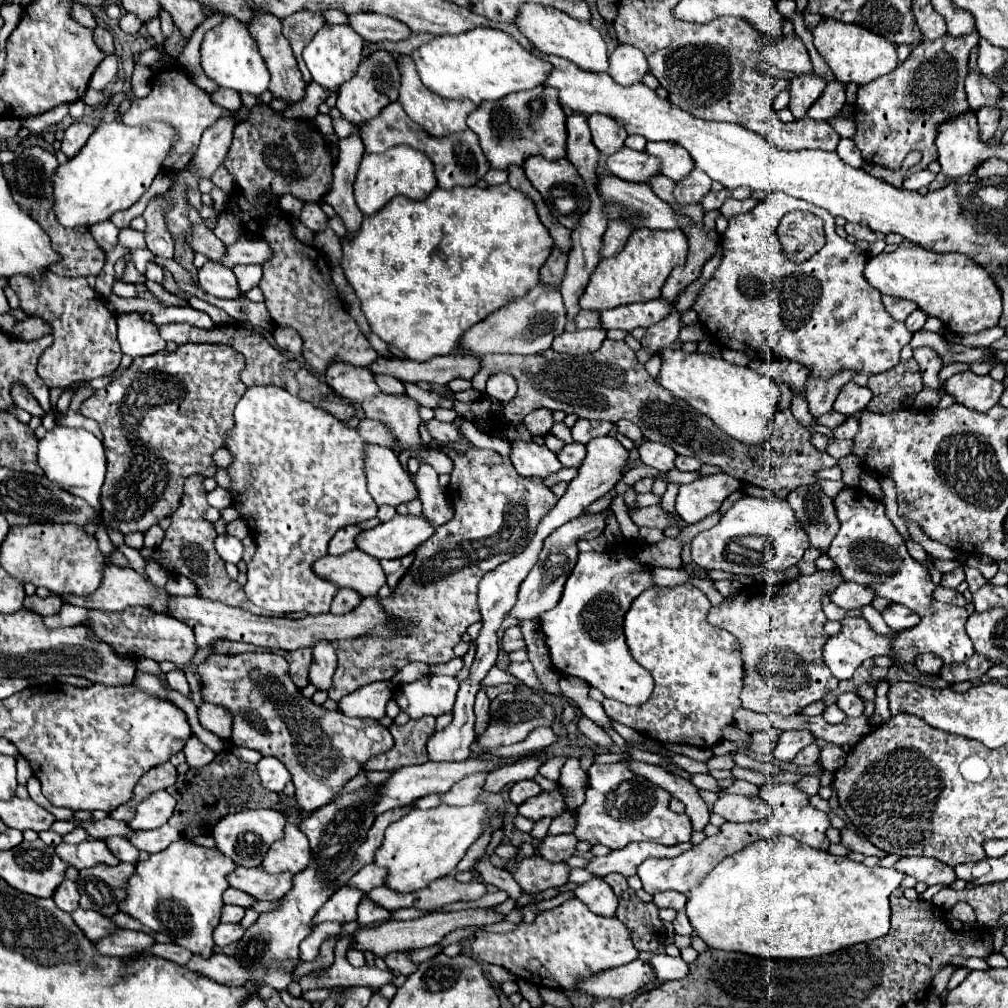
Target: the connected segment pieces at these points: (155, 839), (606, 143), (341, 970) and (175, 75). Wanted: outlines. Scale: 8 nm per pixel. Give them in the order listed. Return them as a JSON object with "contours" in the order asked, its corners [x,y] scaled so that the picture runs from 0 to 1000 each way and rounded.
{"contours":[[[[163,817],[161,821],[153,821],[153,823],[131,823],[129,827],[129,835],[147,847],[155,847],[161,845],[169,835],[177,833],[179,825],[175,821],[171,821],[169,817]]],[[[589,113],[589,115],[581,115],[581,121],[587,131],[587,141],[597,153],[605,155],[615,147],[619,147],[619,139],[623,133],[609,117],[599,113]]],[[[345,928],[341,933],[335,934],[331,942],[331,956],[325,958],[319,964],[306,964],[296,973],[300,982],[310,982],[310,980],[343,980],[343,978],[367,978],[375,982],[383,974],[389,972],[387,964],[379,964],[375,960],[351,960],[345,956],[343,945],[346,941],[349,928]]],[[[169,67],[169,69],[163,69],[159,73],[153,75],[153,81],[151,81],[151,91],[137,99],[133,97],[131,99],[131,105],[129,109],[123,113],[123,123],[127,125],[141,125],[141,123],[147,123],[151,119],[159,119],[159,121],[169,121],[175,131],[177,131],[177,139],[171,143],[165,159],[163,159],[163,167],[167,171],[179,171],[185,167],[185,163],[190,159],[196,143],[198,143],[198,135],[200,131],[210,125],[218,113],[222,111],[222,107],[210,103],[208,95],[196,87],[188,75],[185,75],[179,67]]]]}

